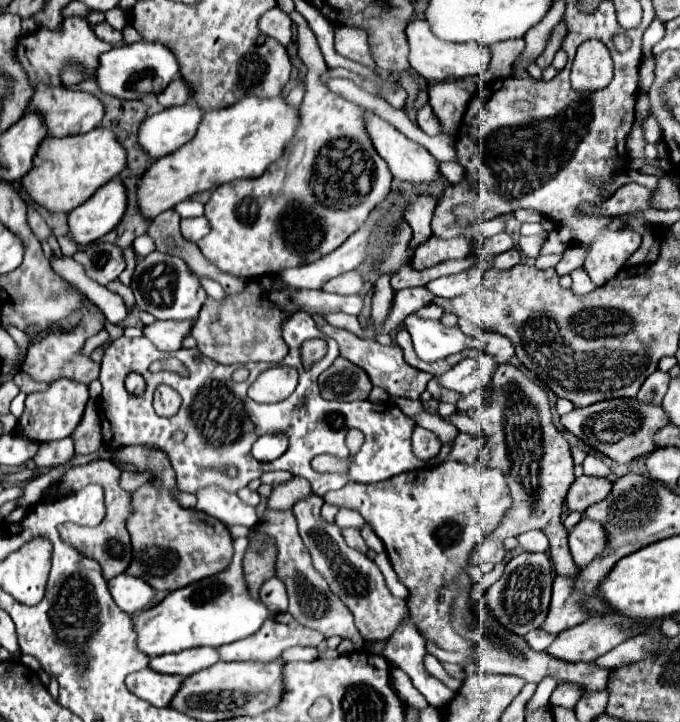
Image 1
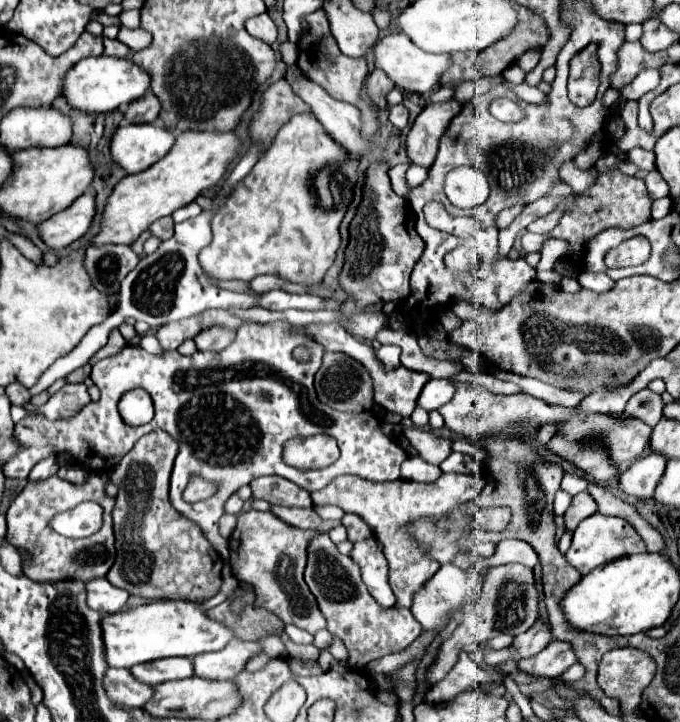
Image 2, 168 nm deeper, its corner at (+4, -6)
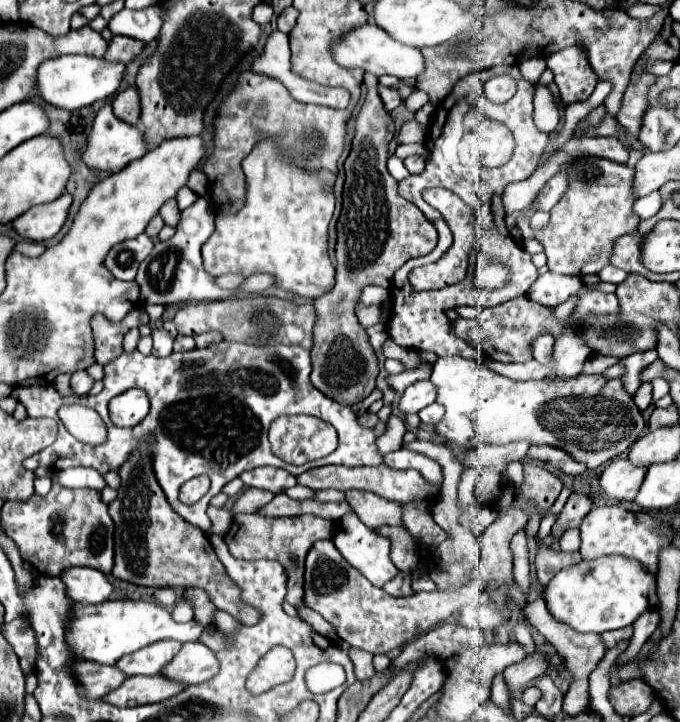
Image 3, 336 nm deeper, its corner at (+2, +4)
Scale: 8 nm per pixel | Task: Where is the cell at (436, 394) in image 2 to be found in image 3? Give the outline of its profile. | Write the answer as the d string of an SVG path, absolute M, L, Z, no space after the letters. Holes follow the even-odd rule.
M430 380L426 382L416 382L412 386L408 386L398 402L398 410L406 416L406 414L414 414L420 412L424 406L432 404L436 400L436 390L432 386Z

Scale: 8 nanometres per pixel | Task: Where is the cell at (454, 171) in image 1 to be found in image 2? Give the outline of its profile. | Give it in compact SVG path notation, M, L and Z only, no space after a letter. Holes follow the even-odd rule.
M410 166L406 172L406 180L410 186L418 186L428 178L428 172L430 172L430 168L426 168L426 166Z

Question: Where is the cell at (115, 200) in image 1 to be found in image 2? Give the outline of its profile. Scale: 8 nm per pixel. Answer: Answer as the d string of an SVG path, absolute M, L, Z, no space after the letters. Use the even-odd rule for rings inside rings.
M88 188L70 208L38 224L40 236L54 250L66 248L68 244L82 238L90 230L94 214L96 214L96 194L94 188Z

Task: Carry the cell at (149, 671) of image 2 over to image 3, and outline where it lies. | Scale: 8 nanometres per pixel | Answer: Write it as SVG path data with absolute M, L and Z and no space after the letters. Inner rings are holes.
M158 640L156 644L150 644L150 648L140 648L140 652L122 656L116 662L116 668L120 668L126 676L154 676L178 654L180 646L182 644L176 640Z

